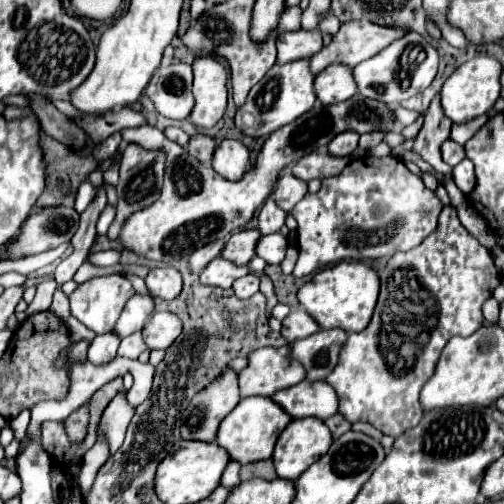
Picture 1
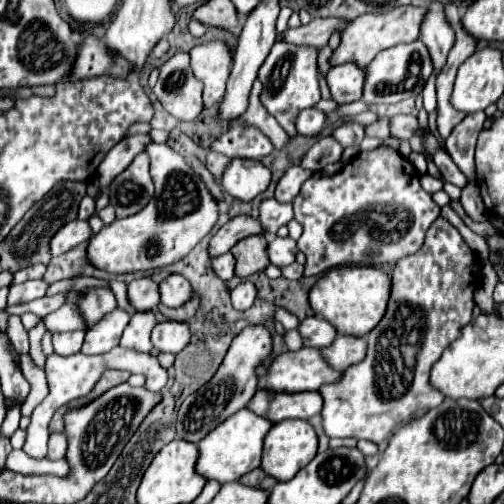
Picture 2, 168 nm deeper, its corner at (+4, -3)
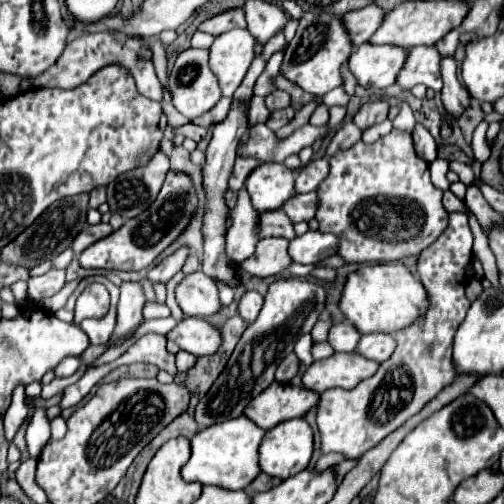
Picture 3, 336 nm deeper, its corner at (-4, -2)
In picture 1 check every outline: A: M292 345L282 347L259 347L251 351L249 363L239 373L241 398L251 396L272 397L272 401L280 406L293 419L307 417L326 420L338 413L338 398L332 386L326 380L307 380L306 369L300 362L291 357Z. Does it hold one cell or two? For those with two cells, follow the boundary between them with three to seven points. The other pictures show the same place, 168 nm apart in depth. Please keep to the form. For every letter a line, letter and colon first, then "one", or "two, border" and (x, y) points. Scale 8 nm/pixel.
A: two, border (306, 379), (284, 389), (279, 389), (270, 396)

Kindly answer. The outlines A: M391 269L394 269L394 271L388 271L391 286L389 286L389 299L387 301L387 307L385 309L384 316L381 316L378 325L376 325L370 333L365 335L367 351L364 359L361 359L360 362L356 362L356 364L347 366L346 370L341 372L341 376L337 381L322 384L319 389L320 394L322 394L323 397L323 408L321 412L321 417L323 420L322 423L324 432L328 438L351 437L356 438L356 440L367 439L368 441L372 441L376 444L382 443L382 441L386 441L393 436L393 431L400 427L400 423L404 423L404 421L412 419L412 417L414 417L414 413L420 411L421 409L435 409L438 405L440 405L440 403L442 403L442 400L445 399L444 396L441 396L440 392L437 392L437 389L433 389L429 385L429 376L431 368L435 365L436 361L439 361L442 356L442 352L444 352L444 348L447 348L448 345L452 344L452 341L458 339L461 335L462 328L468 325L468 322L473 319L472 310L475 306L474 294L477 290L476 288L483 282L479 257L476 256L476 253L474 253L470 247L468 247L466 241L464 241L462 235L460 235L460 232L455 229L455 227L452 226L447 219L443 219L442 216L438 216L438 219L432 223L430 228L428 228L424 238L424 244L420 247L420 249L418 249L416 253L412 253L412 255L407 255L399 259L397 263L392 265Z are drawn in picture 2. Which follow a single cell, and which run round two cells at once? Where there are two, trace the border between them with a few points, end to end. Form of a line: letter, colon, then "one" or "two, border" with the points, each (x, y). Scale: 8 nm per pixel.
A: one

